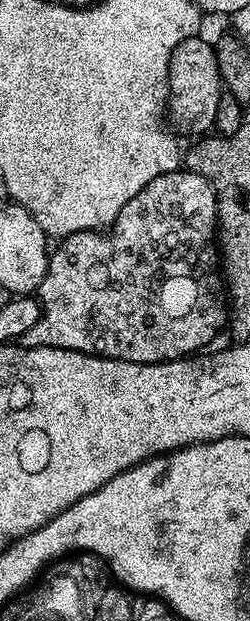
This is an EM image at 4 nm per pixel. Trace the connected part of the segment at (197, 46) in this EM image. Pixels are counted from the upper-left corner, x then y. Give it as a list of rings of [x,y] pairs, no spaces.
[[[202,36],[184,40],[172,52],[170,61],[170,96],[168,99],[168,114],[173,125],[194,126],[198,130],[209,131],[216,120],[216,104],[220,104],[220,96],[224,92],[222,77],[216,64],[214,47]]]

